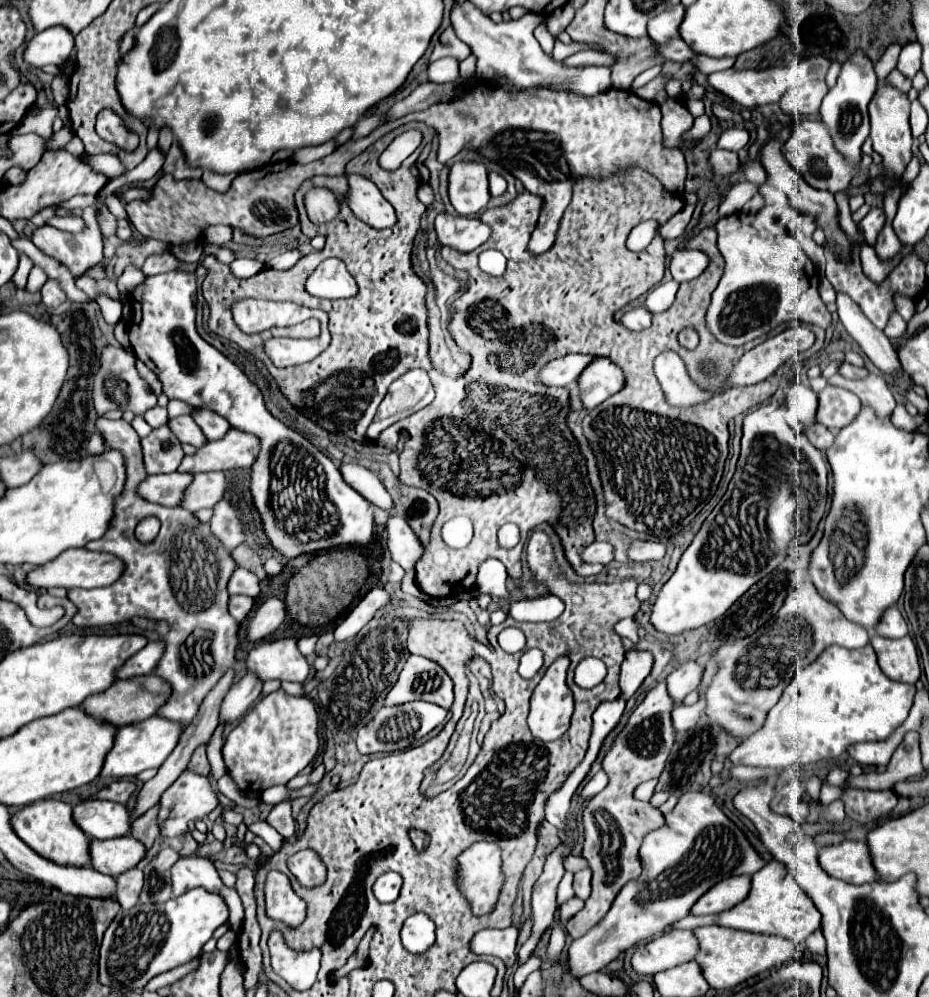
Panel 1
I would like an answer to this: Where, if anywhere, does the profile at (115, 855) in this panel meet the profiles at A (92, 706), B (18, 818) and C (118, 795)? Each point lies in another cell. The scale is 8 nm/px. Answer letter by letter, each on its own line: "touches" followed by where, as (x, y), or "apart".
A: apart
B: touches (89, 853)
C: apart

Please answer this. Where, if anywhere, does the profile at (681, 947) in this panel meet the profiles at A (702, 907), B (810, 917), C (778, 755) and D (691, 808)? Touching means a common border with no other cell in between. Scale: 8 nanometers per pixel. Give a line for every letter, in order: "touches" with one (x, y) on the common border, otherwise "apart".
A: apart
B: touches (681, 928)
C: apart
D: touches (653, 937)

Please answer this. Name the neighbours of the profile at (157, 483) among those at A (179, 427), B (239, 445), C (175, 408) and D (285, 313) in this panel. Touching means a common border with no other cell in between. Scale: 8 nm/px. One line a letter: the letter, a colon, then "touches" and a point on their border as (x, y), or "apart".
A: apart
B: touches (184, 472)
C: apart
D: apart

